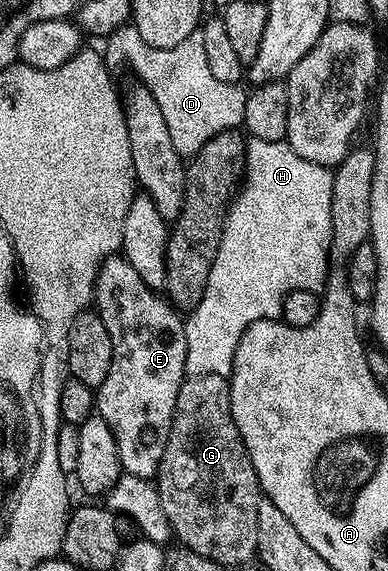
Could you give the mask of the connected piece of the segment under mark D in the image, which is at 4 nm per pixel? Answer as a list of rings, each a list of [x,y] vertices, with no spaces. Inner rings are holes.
[[[126,24],[110,34],[105,45],[103,57],[106,65],[114,69],[130,67],[138,77],[137,80],[155,98],[163,112],[171,142],[183,158],[193,157],[207,140],[214,138],[219,132],[238,129],[244,125],[248,93],[238,83],[224,84],[212,75],[200,29],[187,36],[175,48],[163,50],[148,45],[135,27]]]

